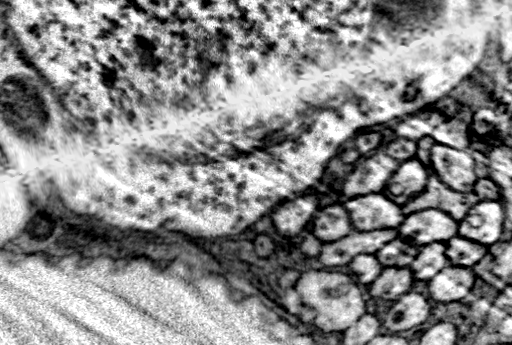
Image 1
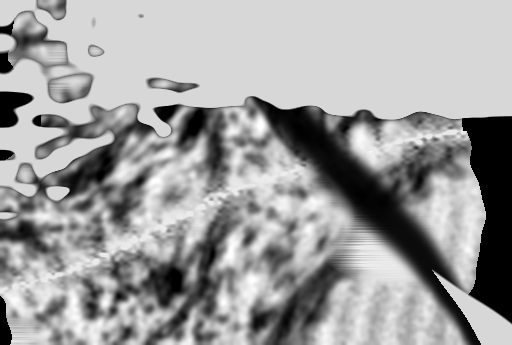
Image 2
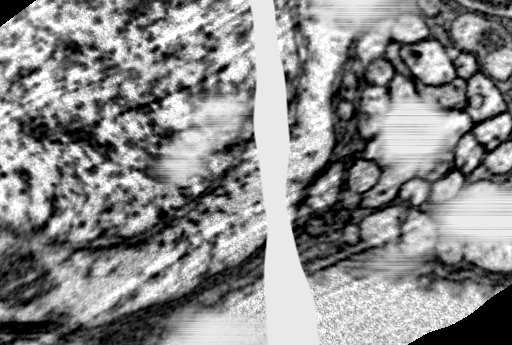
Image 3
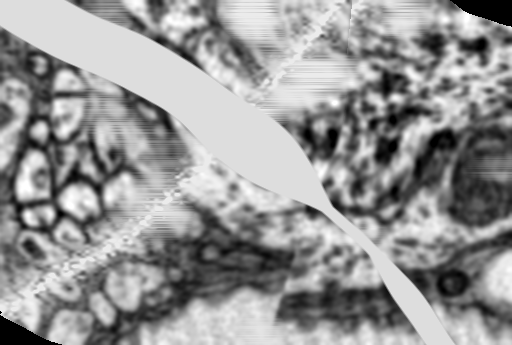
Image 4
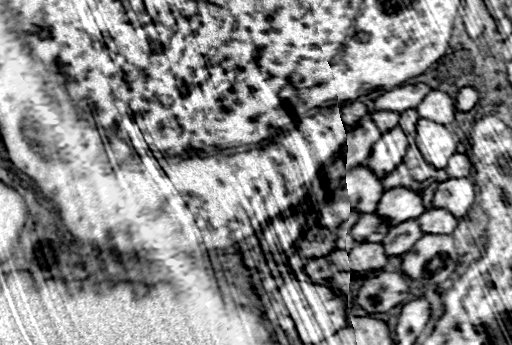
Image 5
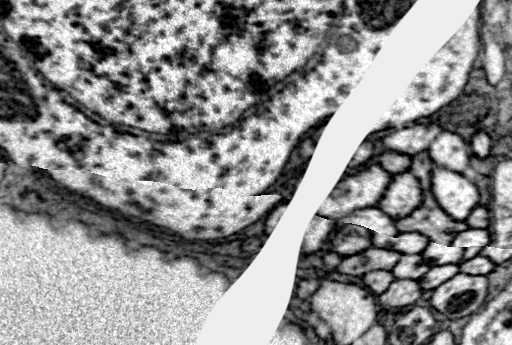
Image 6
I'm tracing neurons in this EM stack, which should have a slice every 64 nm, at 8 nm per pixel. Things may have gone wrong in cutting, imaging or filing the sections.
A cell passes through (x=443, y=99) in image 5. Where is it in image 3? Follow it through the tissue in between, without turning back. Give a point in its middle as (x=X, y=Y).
(x=410, y=27)

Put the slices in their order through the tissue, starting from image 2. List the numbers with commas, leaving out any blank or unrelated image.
2, 6, 5, 4, 1, 3

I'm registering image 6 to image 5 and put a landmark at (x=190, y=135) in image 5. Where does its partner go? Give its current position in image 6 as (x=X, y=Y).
(x=174, y=120)

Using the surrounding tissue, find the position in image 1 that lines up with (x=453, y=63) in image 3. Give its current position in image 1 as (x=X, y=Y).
(x=478, y=181)

